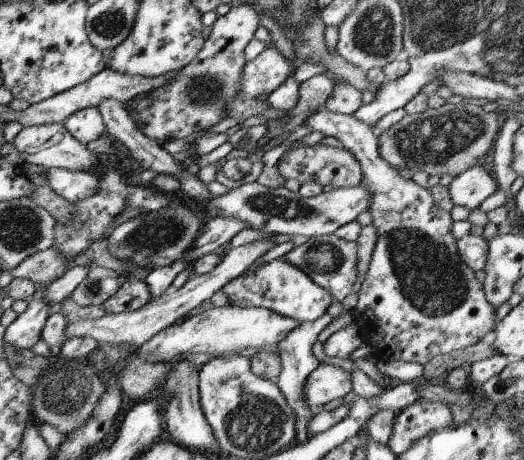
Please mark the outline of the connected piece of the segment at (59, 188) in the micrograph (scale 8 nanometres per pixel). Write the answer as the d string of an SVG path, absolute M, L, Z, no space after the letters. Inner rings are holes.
M48 168L44 171L46 184L54 193L71 203L88 199L96 189L96 177L91 173Z

